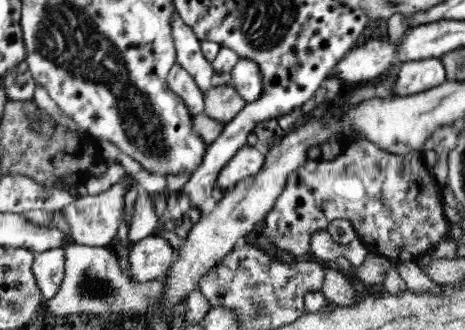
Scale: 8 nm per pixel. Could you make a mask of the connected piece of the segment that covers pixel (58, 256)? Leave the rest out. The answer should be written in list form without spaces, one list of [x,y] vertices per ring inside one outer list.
[[[52,248],[35,254],[32,271],[44,301],[56,296],[65,277],[65,263],[65,250],[62,248]]]

